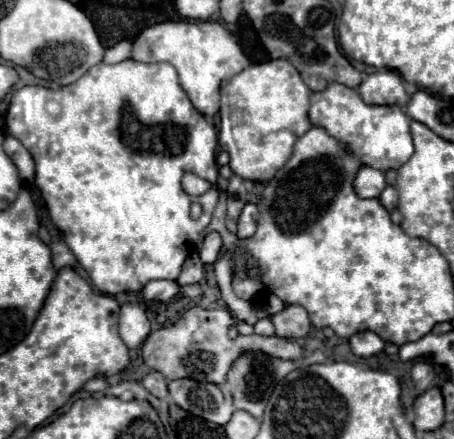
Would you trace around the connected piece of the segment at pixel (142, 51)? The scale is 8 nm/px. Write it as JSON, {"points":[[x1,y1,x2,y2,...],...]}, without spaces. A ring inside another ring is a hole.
{"points":[[160,22,140,32,132,44,132,60,168,62,180,76,180,86,188,92,192,106,202,116,216,116,220,110,220,80,232,78,250,66,236,38,220,22]]}

